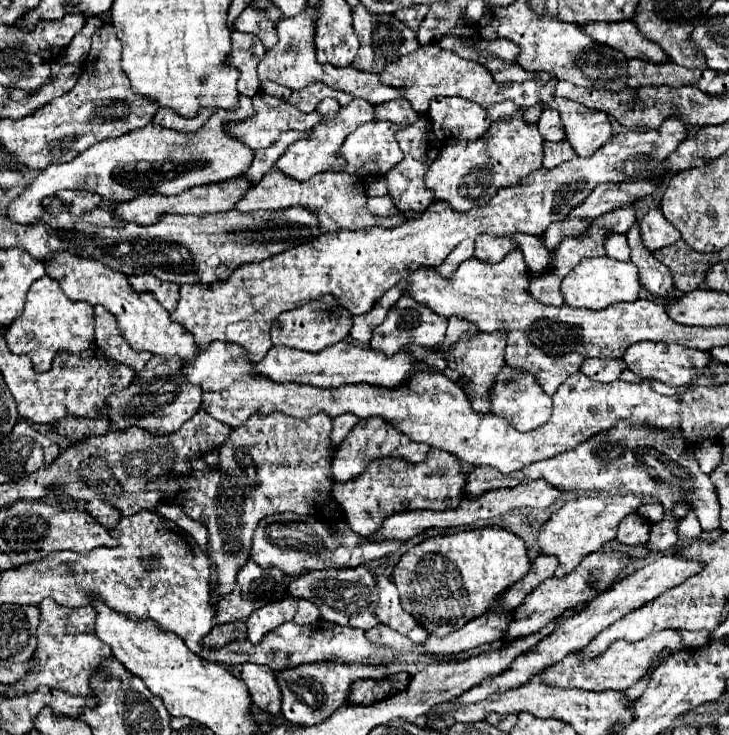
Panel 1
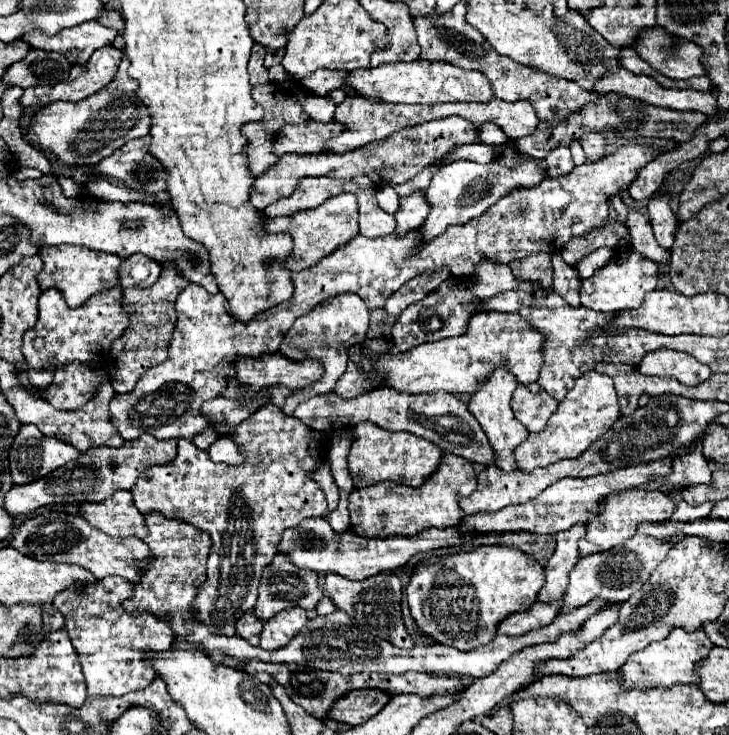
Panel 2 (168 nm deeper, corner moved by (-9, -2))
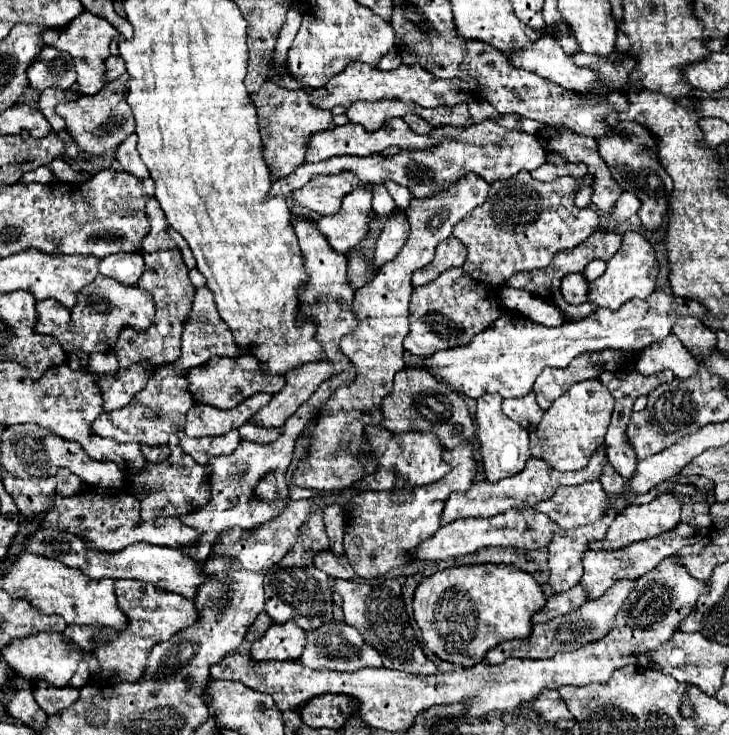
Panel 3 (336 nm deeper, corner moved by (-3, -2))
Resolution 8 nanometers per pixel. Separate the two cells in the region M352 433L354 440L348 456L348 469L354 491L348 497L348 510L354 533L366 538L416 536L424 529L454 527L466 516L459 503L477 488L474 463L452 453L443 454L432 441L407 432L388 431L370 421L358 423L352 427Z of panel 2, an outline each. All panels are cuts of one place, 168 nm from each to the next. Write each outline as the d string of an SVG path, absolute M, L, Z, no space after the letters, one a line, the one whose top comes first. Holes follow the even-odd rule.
M364 421L352 427L354 440L348 456L348 469L354 488L361 489L381 481L419 487L437 469L444 456L438 445L407 432L393 432Z
M447 453L440 459L437 469L429 475L428 480L419 487L398 485L393 481L381 481L361 489L354 488L348 497L348 510L350 513L350 528L360 537L385 538L389 536L416 536L424 529L447 529L459 524L466 513L459 505L460 499L472 495L477 488L477 480L473 464L468 459Z

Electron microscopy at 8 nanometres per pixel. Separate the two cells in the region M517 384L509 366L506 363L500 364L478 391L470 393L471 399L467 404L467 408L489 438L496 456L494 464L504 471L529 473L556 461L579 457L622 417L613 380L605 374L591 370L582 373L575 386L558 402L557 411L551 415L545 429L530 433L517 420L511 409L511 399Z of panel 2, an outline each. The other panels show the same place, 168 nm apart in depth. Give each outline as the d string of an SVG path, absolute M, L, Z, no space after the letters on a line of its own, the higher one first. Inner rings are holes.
M506 363L500 364L492 371L488 380L485 380L478 391L470 393L471 399L467 404L467 408L475 416L489 438L496 456L494 464L504 471L516 470L514 450L529 436L527 429L517 420L511 409L511 399L517 384L518 382L514 378L513 372L510 372L509 366Z
M595 370L586 371L578 377L575 386L558 402L558 408L545 429L530 433L527 439L514 450L516 470L529 473L537 468L547 467L556 461L581 456L598 437L622 417L618 395L613 380Z

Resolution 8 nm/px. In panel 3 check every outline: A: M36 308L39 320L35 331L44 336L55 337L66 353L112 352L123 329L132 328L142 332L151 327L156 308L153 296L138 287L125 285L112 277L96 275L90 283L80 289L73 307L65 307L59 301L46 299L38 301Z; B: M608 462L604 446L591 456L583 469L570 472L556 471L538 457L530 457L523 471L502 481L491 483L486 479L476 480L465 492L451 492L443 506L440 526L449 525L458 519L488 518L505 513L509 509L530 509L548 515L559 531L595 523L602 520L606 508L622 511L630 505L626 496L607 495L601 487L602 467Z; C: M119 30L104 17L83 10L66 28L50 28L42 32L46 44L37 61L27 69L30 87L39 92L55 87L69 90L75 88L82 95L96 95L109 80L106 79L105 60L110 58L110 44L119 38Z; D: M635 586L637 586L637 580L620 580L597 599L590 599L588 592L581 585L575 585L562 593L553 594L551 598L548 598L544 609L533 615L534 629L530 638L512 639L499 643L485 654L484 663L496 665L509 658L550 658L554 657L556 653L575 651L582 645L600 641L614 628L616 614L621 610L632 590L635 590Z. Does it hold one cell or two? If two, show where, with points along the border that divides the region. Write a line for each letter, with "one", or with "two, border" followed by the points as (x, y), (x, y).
A: one
B: two, border (599, 480), (561, 486), (549, 498), (540, 500), (534, 507)
C: two, border (46, 46), (55, 46), (60, 50), (64, 50), (72, 58), (76, 73), (76, 87)
D: two, border (590, 599), (587, 599), (570, 612), (555, 616), (545, 623), (534, 625)

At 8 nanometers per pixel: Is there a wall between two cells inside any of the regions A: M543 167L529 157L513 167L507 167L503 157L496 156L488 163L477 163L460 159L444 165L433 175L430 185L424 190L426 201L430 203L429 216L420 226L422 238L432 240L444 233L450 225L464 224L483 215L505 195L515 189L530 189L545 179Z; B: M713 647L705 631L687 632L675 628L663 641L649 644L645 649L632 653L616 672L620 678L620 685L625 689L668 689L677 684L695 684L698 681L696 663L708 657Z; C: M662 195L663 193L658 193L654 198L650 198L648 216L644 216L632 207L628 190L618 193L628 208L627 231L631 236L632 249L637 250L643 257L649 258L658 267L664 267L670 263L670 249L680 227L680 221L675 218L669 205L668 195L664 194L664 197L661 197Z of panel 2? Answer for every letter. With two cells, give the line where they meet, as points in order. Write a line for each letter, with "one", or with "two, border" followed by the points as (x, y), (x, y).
A: one
B: one
C: two, border (648, 216), (647, 219), (652, 228), (654, 239), (665, 249), (669, 250)

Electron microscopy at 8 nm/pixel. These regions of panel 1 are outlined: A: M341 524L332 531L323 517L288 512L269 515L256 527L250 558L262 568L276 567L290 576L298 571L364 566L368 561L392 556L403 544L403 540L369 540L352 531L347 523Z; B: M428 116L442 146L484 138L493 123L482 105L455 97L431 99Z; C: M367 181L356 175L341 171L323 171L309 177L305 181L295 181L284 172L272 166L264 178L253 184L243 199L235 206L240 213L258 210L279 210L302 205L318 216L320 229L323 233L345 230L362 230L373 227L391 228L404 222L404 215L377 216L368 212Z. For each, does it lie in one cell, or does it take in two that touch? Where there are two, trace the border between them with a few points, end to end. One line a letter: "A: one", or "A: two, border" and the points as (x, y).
A: one
B: one
C: one

